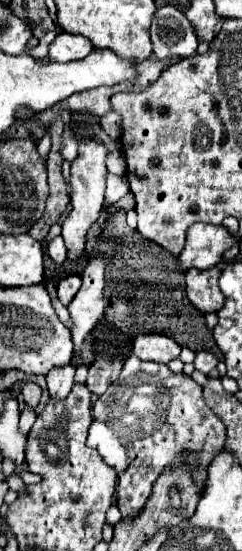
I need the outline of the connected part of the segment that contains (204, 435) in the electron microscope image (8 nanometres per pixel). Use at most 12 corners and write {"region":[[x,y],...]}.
{"region":[[130,356],[92,404],[126,448],[124,518],[158,476],[206,468],[224,424],[190,376]]}

